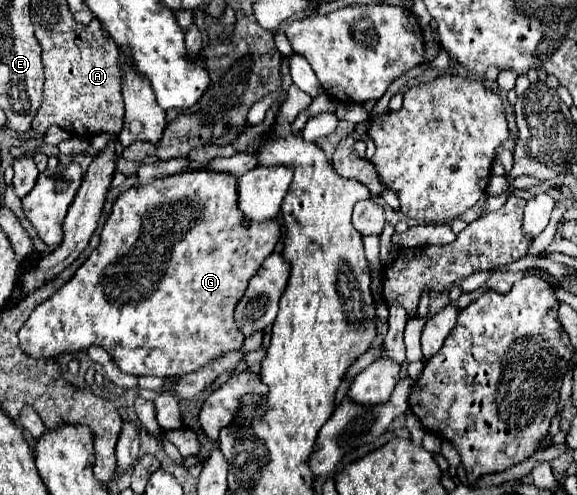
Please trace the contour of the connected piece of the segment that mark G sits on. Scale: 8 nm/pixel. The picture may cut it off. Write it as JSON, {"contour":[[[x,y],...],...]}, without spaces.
{"contour":[[[211,170],[179,172],[173,176],[157,178],[145,186],[133,186],[127,192],[123,192],[113,202],[111,216],[107,218],[107,222],[101,230],[99,248],[95,248],[89,254],[89,258],[83,262],[83,266],[75,272],[75,276],[65,286],[61,286],[49,300],[45,300],[39,308],[33,310],[33,314],[29,316],[25,326],[19,330],[19,342],[21,342],[23,352],[29,354],[31,358],[55,358],[59,354],[87,350],[89,346],[97,344],[97,346],[103,346],[109,352],[109,356],[115,360],[115,364],[127,374],[179,378],[183,374],[189,374],[189,372],[205,366],[207,362],[215,360],[219,354],[223,354],[227,350],[239,350],[243,346],[245,336],[235,324],[233,310],[239,304],[239,300],[243,298],[245,288],[247,288],[249,280],[253,278],[253,274],[259,270],[263,260],[275,250],[275,244],[281,240],[281,224],[277,218],[265,220],[265,222],[247,220],[237,206],[237,198],[239,198],[237,196],[237,178],[231,174],[219,174],[219,172],[211,172]]]}

